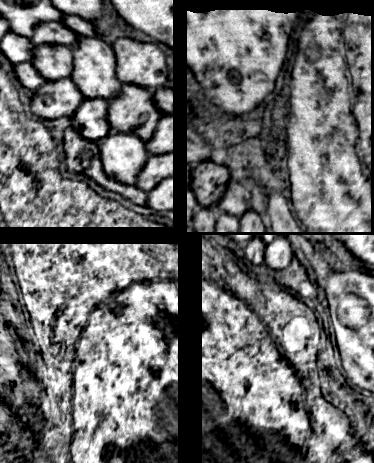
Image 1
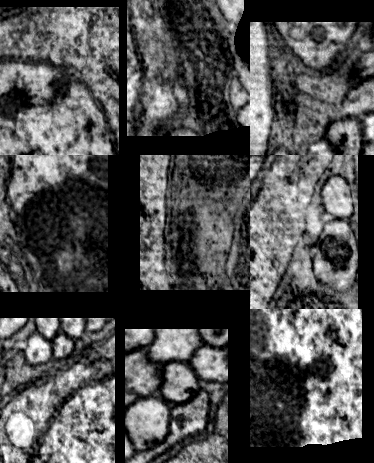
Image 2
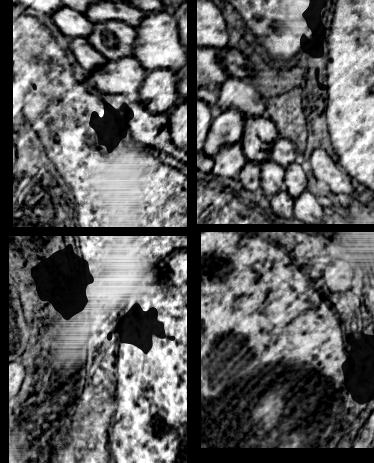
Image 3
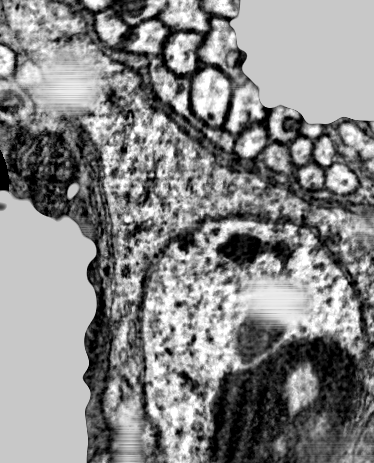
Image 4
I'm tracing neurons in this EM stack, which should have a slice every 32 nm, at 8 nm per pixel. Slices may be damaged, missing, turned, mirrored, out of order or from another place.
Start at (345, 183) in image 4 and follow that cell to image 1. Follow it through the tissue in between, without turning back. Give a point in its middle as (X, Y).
(278, 254)

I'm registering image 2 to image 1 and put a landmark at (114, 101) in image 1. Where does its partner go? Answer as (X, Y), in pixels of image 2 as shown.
(156, 363)

